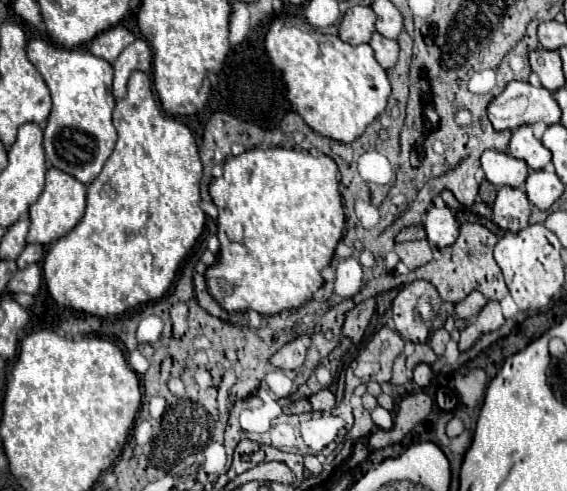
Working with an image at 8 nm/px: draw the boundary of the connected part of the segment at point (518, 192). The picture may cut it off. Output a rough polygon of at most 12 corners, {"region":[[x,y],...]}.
{"region":[[499,188],[493,222],[509,232],[529,224],[531,204],[521,188]]}

